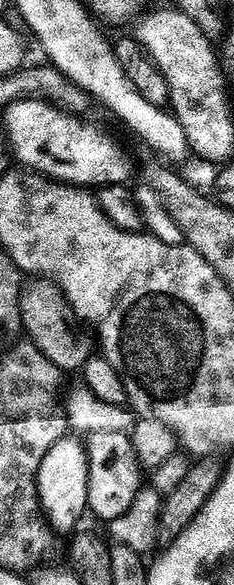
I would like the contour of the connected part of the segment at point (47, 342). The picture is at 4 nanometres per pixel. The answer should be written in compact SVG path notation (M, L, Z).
M38 278L30 283L25 285L22 294L22 326L25 335L30 335L27 336L29 343L39 348L53 362L54 367L63 373L77 373L85 368L90 357L95 355L95 341L90 341L82 333L83 325L75 315L73 305L68 303L66 295L53 280Z

